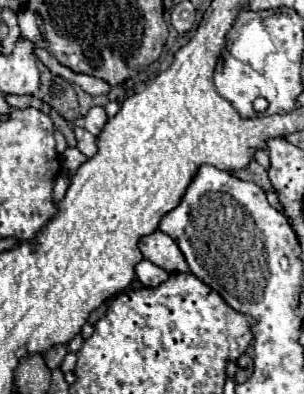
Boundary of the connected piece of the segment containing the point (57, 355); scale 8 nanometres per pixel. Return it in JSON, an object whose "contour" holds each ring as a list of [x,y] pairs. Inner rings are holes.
{"contour":[[[54,346],[54,348],[50,348],[46,354],[44,354],[44,360],[46,360],[46,366],[50,368],[50,370],[54,370],[54,368],[58,368],[60,364],[62,364],[62,360],[64,360],[64,356],[66,356],[66,346]]]}

